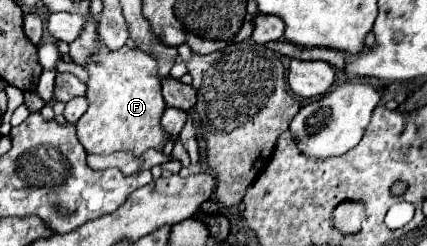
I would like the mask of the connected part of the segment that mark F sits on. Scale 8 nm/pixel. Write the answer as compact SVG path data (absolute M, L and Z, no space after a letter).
M92 19L88 23L88 27L84 29L84 33L80 35L78 41L70 43L70 57L74 63L86 67L86 71L90 73L88 79L88 111L80 117L80 121L76 123L78 127L78 139L84 147L84 151L90 153L98 153L98 155L110 155L114 151L126 151L130 149L134 155L144 153L146 149L154 147L154 149L164 149L166 145L166 133L160 125L160 115L166 107L162 93L160 93L160 77L156 73L156 61L146 55L146 53L136 53L130 47L122 47L118 51L108 51L106 47L102 47L96 41L96 21Z

